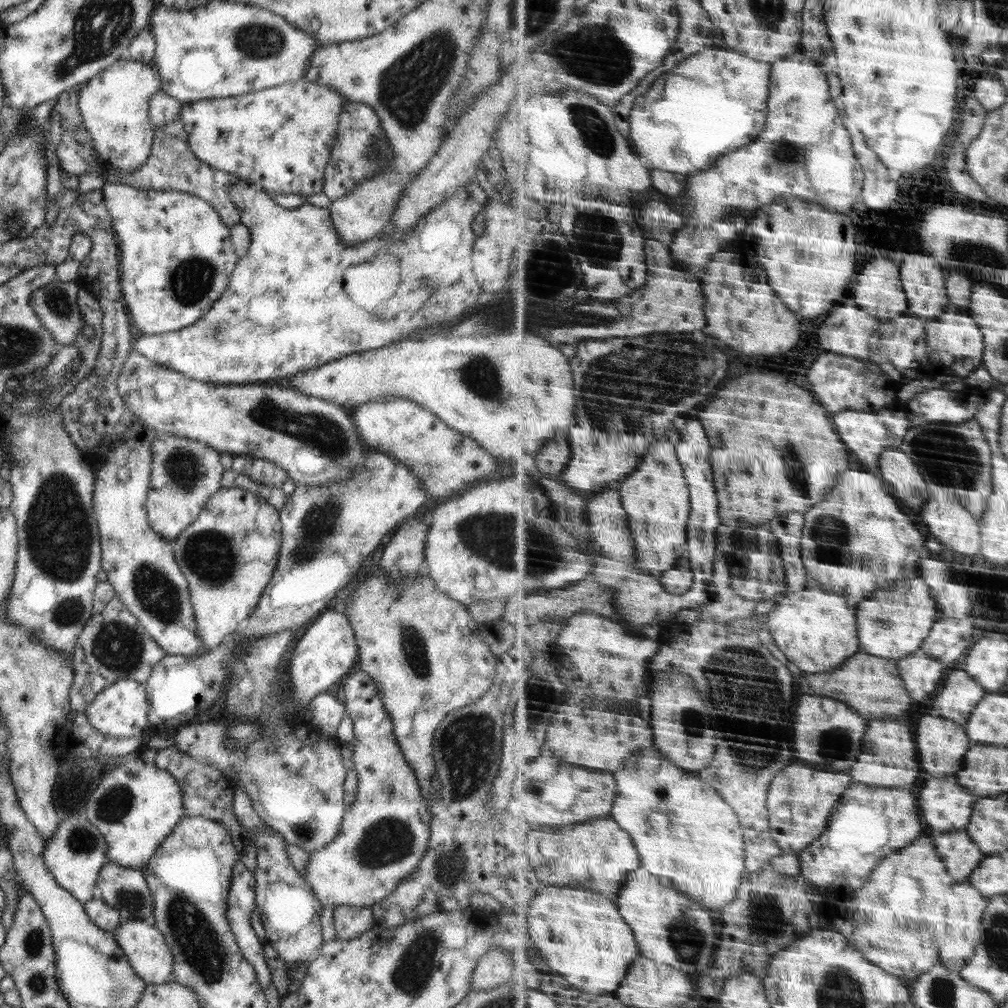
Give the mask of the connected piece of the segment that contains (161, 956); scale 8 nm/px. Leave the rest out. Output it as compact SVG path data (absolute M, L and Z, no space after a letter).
M124 920L113 931L119 947L125 952L134 973L146 984L169 983L174 969L174 957L165 938L155 925L141 920Z

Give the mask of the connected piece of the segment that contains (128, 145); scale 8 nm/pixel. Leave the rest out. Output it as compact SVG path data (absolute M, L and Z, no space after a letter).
M129 57L118 59L110 68L81 85L78 108L83 118L82 123L89 132L97 155L107 166L127 172L138 168L150 156L156 134L149 115L149 98L162 91L161 88L162 79L151 63L136 62Z

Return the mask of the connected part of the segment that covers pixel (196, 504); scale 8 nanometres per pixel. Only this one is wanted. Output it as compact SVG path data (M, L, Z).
M158 430L155 433L146 503L148 523L158 534L173 540L196 520L206 502L221 488L225 470L220 462L220 453L207 444Z

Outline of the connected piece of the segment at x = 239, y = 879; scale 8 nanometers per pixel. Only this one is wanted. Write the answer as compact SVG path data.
M240 860L233 866L230 886L227 900L228 906L226 907L226 918L228 919L230 930L236 939L236 944L239 946L241 955L250 963L256 972L256 977L259 986L264 992L267 1006L278 1006L278 1000L280 1000L282 994L273 986L272 972L266 964L264 943L258 938L250 922L250 915L252 911L256 910L257 904L254 889L255 875Z

